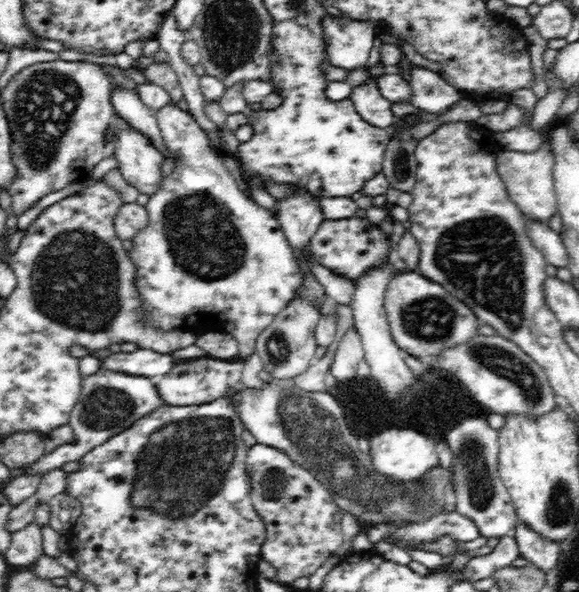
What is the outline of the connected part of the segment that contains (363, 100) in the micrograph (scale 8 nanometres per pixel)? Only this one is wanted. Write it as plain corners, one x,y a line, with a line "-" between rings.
385,64
376,67
367,67
365,84
357,83
352,86
350,99
353,101
355,110
373,126
390,129
397,118
391,111
392,102
381,96
376,85
376,78
391,69

